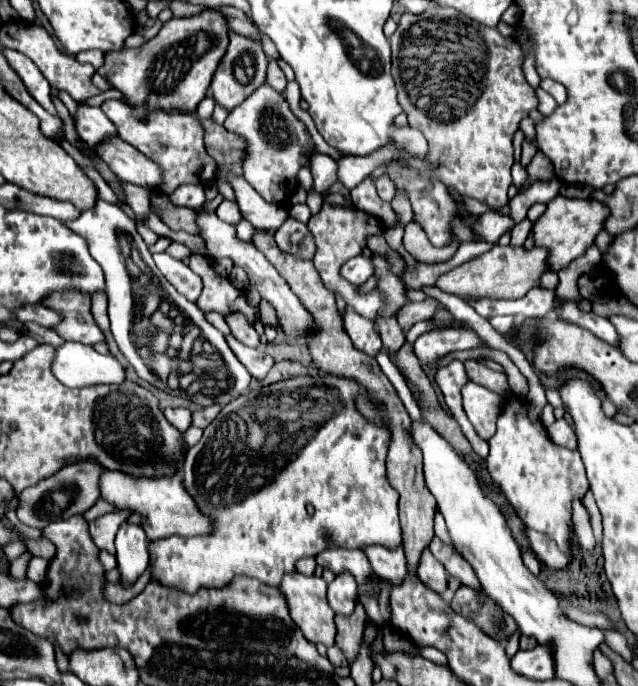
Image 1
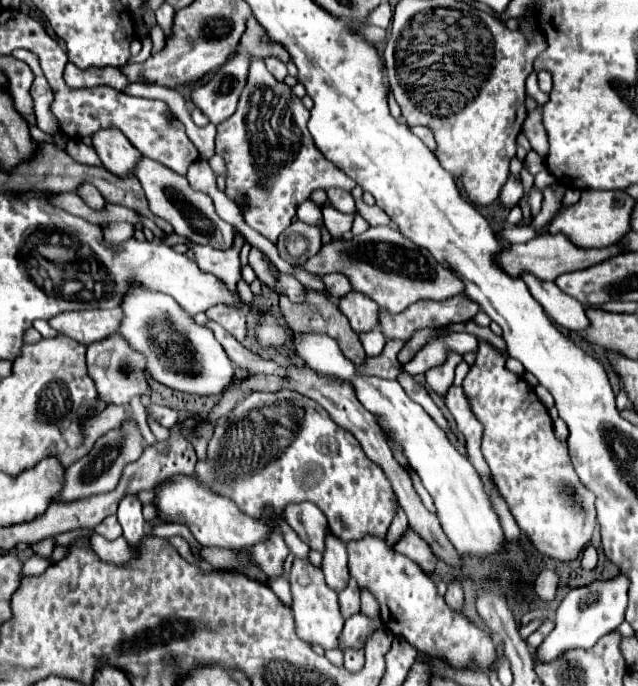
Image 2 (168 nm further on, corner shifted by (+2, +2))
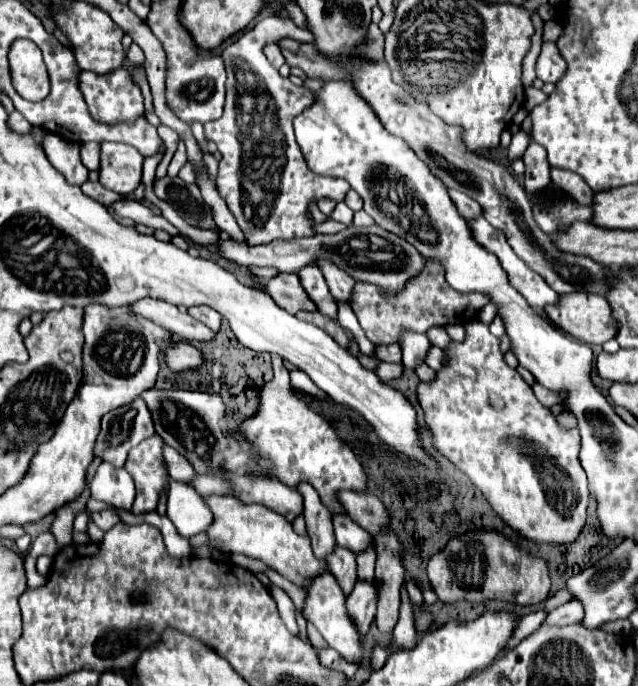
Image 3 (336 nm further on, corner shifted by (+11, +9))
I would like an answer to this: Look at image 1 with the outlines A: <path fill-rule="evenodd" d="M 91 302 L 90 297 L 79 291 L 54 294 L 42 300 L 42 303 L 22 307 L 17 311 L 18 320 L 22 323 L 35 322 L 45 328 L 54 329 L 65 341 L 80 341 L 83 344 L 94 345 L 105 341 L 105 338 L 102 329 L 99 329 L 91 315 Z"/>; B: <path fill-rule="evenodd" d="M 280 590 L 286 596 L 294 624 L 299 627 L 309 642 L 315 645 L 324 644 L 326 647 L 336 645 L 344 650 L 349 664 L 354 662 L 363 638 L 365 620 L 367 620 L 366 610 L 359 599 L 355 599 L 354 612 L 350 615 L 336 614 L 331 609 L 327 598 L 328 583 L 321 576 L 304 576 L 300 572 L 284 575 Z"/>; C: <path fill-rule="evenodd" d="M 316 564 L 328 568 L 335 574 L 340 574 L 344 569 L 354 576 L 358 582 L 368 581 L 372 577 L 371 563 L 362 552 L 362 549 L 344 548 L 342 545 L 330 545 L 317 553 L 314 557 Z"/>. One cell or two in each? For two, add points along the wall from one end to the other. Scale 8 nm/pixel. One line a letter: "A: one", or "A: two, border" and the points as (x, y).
A: two, border (41, 303), (52, 307), (61, 317), (61, 320), (54, 328)
B: two, border (336, 614), (333, 617), (335, 644)
C: one

